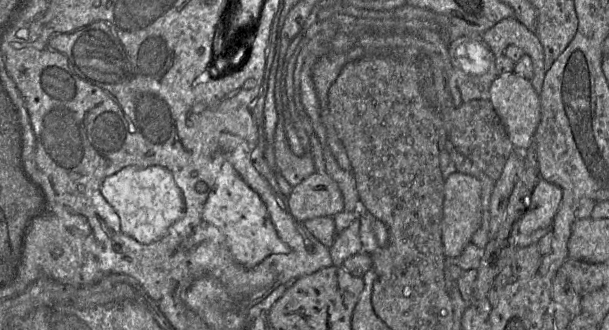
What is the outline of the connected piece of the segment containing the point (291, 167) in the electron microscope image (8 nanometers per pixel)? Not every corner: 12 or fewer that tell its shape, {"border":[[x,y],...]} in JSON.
{"border":[[277,129],[279,173],[295,187],[315,172],[310,153],[297,156]]}

